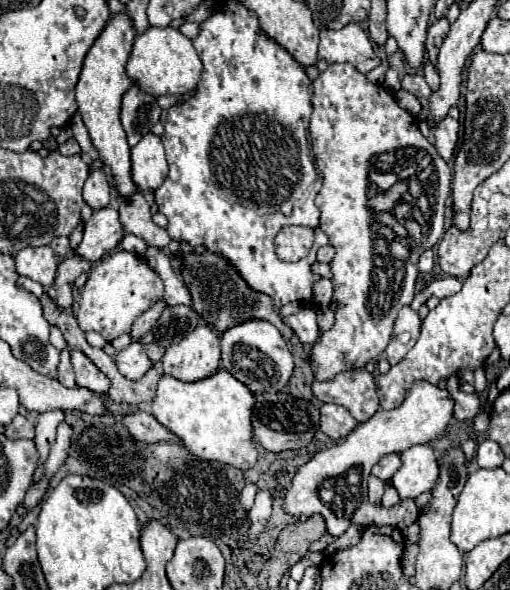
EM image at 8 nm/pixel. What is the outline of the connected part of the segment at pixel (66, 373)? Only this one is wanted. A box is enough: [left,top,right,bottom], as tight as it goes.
[58,348,76,388]

